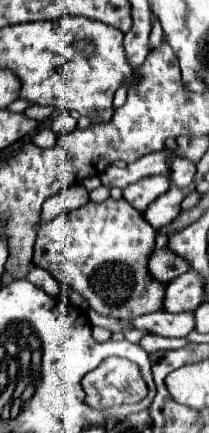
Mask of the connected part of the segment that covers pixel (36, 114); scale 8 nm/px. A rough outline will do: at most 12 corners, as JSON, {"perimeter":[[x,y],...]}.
{"perimeter":[[29,106],[27,118],[43,122],[53,114],[49,106]]}

